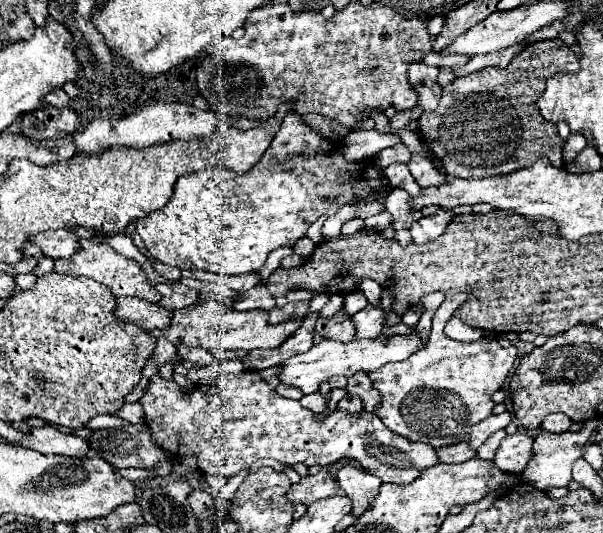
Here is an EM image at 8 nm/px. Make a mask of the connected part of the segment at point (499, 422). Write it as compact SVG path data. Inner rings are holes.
M500 413L500 415L488 415L488 419L480 421L478 425L472 427L472 433L468 437L468 443L472 449L478 449L492 433L496 433L498 429L504 429L508 423L512 421L512 413Z

